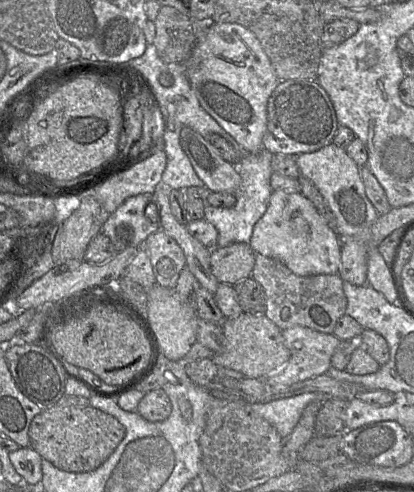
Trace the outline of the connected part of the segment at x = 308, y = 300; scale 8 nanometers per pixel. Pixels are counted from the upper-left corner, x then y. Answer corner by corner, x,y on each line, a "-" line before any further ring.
255,253
255,264
250,277
255,279
265,292
265,316
281,330
303,326
333,334
338,319
346,314
344,281
338,273
298,276
280,261

